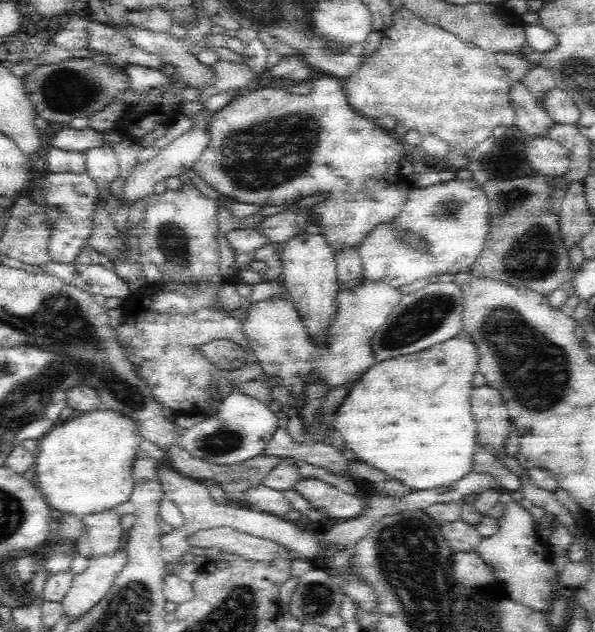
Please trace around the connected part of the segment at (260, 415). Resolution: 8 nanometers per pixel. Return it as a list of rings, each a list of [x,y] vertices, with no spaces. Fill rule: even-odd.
[[[232,392],[222,400],[216,417],[205,416],[200,421],[189,431],[183,432],[180,440],[182,449],[195,458],[221,466],[236,465],[263,453],[279,428],[276,413],[264,402],[240,392]]]

